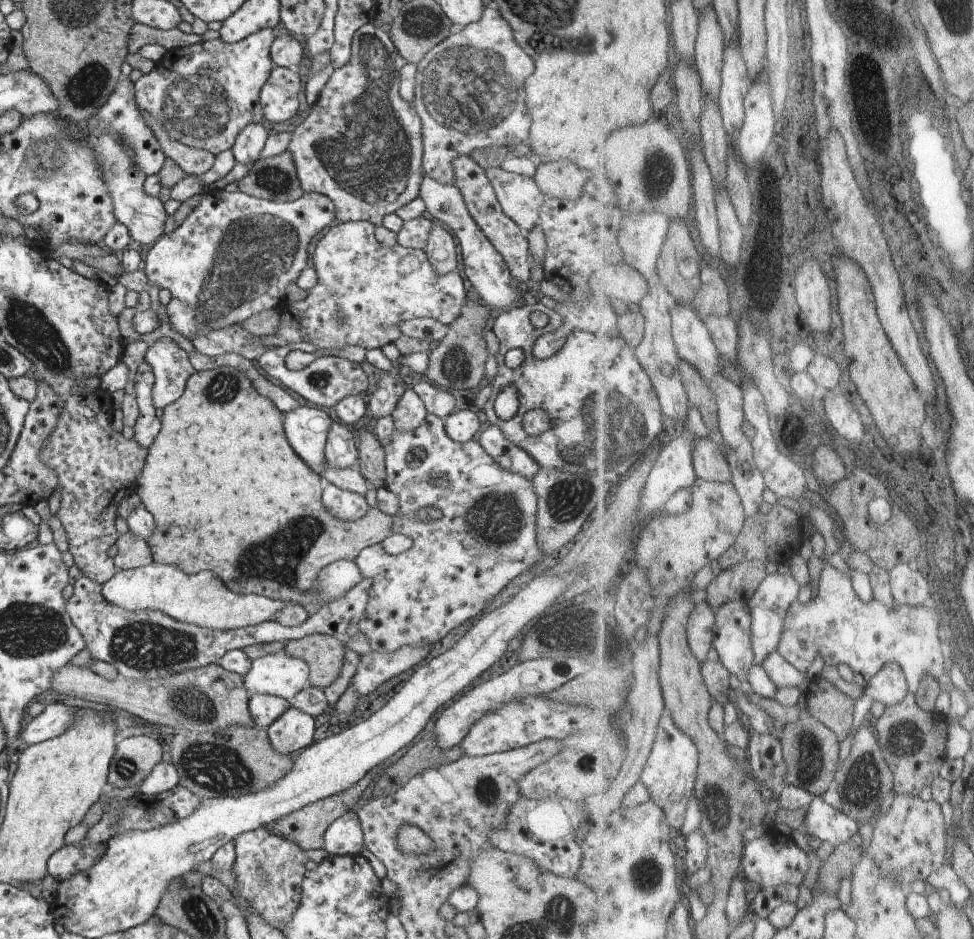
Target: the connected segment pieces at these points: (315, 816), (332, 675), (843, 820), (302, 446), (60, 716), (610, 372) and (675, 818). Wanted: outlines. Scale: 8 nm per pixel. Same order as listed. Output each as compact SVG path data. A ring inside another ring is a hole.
M376 768L368 771L364 778L356 781L350 788L347 788L344 792L339 792L338 794L327 796L322 798L320 801L316 801L313 805L303 806L297 811L291 812L284 818L274 821L270 825L270 830L272 833L278 833L279 835L285 836L286 838L292 839L299 847L302 847L305 851L308 849L324 849L325 845L325 832L326 829L334 822L337 818L346 814L348 811L353 810L356 807L356 802L360 795L366 788L368 784L372 782L372 779L376 776Z
M315 634L286 642L284 652L303 660L309 668L308 685L323 690L340 674L344 647L333 636Z
M817 795L809 806L804 830L812 837L830 841L837 847L860 832L861 822L830 804L824 795Z
M307 403L284 414L283 427L290 446L323 478L322 474L327 467L325 444L334 422L324 410Z
M63 702L46 705L43 712L21 731L22 740L33 745L59 737L75 723L77 710Z
M541 300L533 305L519 305L517 308L499 312L494 326L491 328L492 334L496 336L500 344L499 351L495 356L497 372L492 382L493 389L484 408L488 419L487 424L498 427L504 438L518 447L518 438L520 438L518 424L523 421L523 416L534 409L543 410L548 414L550 428L554 430L554 434L558 438L558 452L536 454L536 456L540 456L540 458L536 458L536 463L550 458L550 466L539 466L539 468L556 469L569 473L570 464L572 464L572 466L580 466L582 473L589 473L600 480L606 480L606 477L609 477L617 487L630 472L638 468L644 459L643 456L646 456L646 452L650 452L650 446L654 444L654 440L658 440L664 430L662 422L666 414L653 377L637 357L637 347L633 347L624 336L618 333L595 335L580 329L568 329L567 339L556 354L545 359L534 358L531 350L536 339L542 334L542 330L538 330L530 324L530 314L536 310L545 312L549 316L548 326L565 327L563 318L556 310L542 305ZM512 348L521 348L524 353L523 362L515 369L504 365L504 356ZM510 385L516 389L519 407L516 414L510 420L505 421L496 416L494 405L495 398L501 393L501 390Z
M664 716L656 746L646 766L642 781L644 781L653 799L666 809L669 816L669 823L679 832L686 824L688 810L692 806L692 798L697 791L699 779L699 768L701 767L701 748L690 734L684 732L682 727L671 716Z

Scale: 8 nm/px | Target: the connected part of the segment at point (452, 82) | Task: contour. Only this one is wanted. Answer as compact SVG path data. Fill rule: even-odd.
M486 8L483 10L482 16L478 20L473 21L466 25L464 30L456 34L451 34L444 40L441 44L434 46L429 52L426 52L426 55L418 62L417 65L417 76L415 77L415 98L413 107L420 116L421 120L421 137L423 142L423 172L424 174L432 177L434 180L437 180L440 184L443 185L454 185L455 184L455 174L454 167L451 166L451 163L454 159L457 159L459 156L470 157L470 154L474 152L475 148L482 150L482 148L488 148L491 145L498 146L508 146L511 144L522 144L528 143L529 130L531 125L530 113L526 108L524 102L524 80L534 72L534 62L530 60L530 56L520 48L516 46L516 40L514 40L514 34L512 34L512 28L506 24L506 20L500 16L500 12L496 8Z

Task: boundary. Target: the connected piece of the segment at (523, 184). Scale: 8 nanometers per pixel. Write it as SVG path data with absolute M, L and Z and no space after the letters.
M504 168L486 170L504 214L526 233L538 224L546 196L535 180Z

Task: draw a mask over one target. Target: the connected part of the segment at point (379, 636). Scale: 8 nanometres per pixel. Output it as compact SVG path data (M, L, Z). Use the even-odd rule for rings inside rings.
M428 413L426 420L412 432L399 433L395 431L391 436L390 442L384 445L383 449L385 450L385 487L388 490L396 492L399 496L399 510L395 515L393 532L405 534L412 538L413 547L399 555L391 555L382 547L382 543L376 543L363 548L357 554L354 561L358 565L362 576L365 579L373 580L373 588L369 592L369 601L366 605L366 610L358 623L359 630L366 637L367 643L370 645L372 651L391 653L398 650L401 646L428 644L432 646L433 643L444 638L452 628L456 628L458 625L466 622L466 620L482 612L486 603L494 600L496 594L502 592L502 588L504 588L512 578L516 578L518 574L522 574L522 572L528 568L534 568L536 562L538 562L538 558L540 558L542 554L537 545L537 496L533 489L533 481L529 481L519 474L504 470L484 448L482 448L478 440L469 440L464 444L454 442L445 431L444 420L439 416ZM436 478L448 479L449 485L447 487L436 486L436 484L434 484ZM430 506L436 508L436 511L440 513L440 518L434 518L431 521L422 521L420 514L424 512L428 513Z

